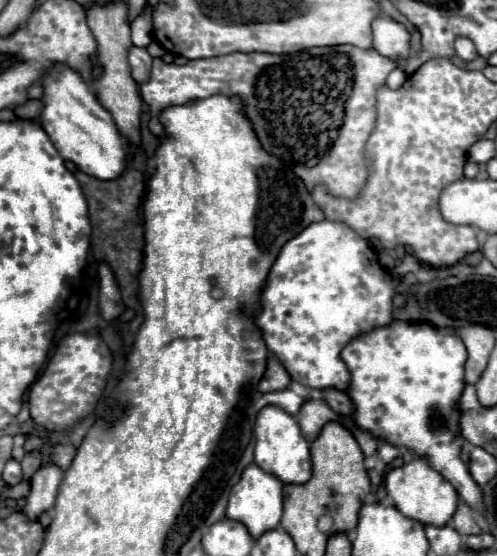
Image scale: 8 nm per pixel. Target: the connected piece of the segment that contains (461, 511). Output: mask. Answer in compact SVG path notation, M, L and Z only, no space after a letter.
M459 505L453 519L451 519L451 527L455 531L459 531L459 535L479 535L481 527L473 515L473 511L465 505Z

